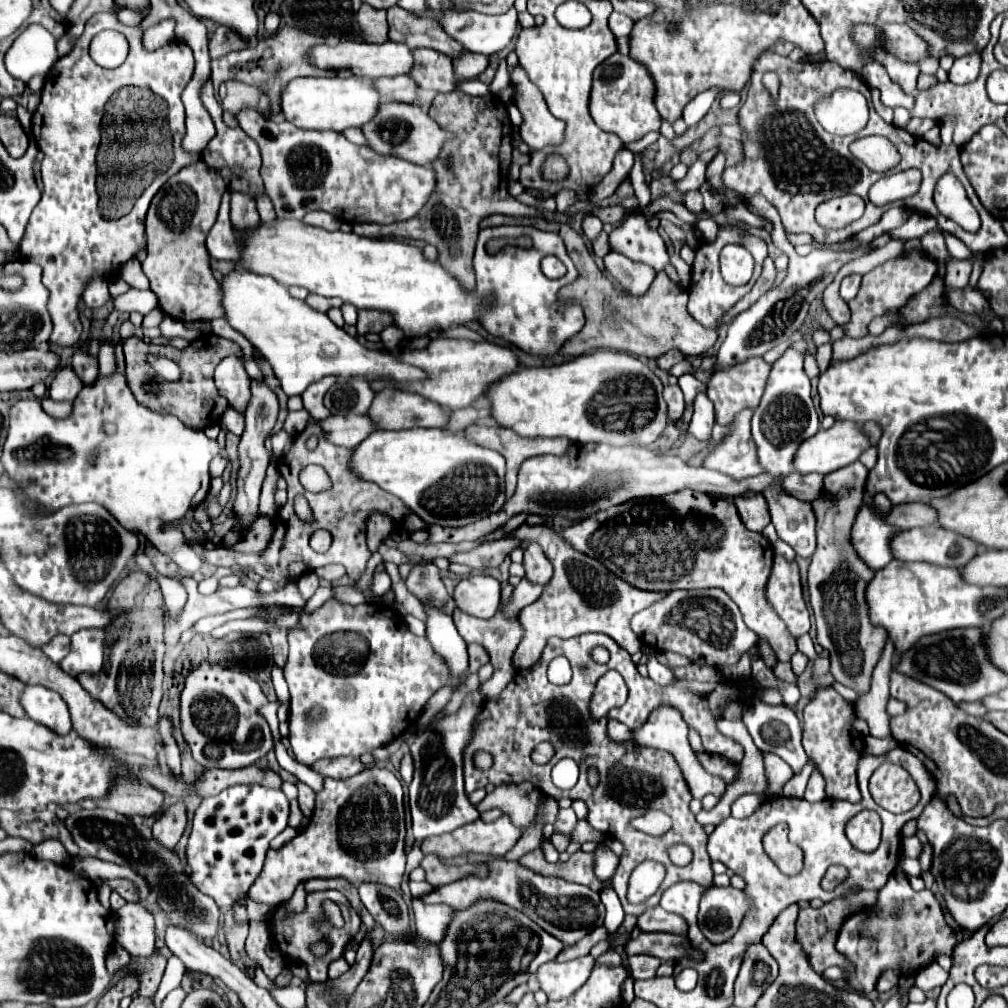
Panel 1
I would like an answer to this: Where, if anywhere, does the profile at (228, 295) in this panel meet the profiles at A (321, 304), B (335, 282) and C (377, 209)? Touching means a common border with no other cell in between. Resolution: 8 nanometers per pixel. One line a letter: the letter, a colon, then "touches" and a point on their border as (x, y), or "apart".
A: touches (314, 308)
B: touches (267, 275)
C: apart

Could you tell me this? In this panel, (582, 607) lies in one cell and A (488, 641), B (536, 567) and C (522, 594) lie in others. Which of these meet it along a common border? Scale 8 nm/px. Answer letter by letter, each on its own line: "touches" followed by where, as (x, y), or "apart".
A: touches (518, 642)
B: touches (546, 557)
C: touches (532, 602)

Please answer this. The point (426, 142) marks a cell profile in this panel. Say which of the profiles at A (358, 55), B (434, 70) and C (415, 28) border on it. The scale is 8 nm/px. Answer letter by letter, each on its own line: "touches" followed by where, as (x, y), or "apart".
A: apart
B: apart
C: apart

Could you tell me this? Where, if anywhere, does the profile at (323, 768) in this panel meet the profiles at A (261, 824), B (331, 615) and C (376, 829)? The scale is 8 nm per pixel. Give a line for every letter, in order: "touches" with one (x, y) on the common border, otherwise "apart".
A: apart
B: touches (333, 757)
C: touches (340, 778)

